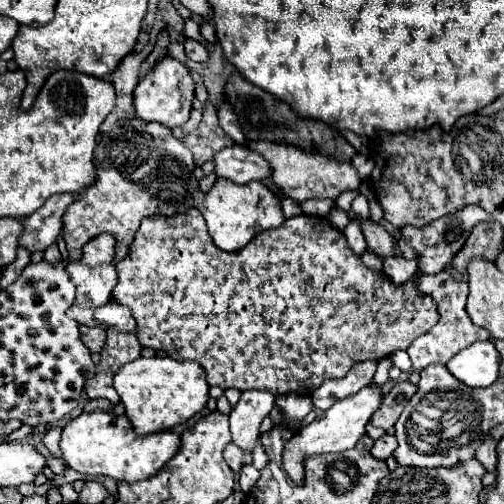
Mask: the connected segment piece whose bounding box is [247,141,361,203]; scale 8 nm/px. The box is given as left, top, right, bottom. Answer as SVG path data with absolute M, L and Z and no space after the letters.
M251 141L247 143L247 147L265 157L265 161L271 167L269 179L275 183L275 187L281 191L283 197L291 197L297 203L303 203L305 199L327 199L327 197L337 199L339 193L357 189L361 181L351 163L335 161L317 153L305 153L293 145L279 145L271 141Z

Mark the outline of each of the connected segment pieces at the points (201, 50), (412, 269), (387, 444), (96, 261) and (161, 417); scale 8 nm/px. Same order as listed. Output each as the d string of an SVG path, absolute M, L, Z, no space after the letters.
M185 39L183 41L183 47L185 47L185 55L193 61L207 61L207 55L209 51L195 39Z
M395 255L395 259L385 259L383 261L383 273L395 285L403 285L403 283L411 281L417 275L417 265L415 263L409 263L401 255Z
M383 435L375 441L375 445L371 449L371 455L377 457L377 459L387 459L387 457L393 455L395 447L397 447L397 439L393 435Z
M101 233L93 237L85 247L83 247L83 257L79 261L69 261L65 265L69 279L77 287L77 297L75 303L69 309L69 317L73 317L77 323L89 323L93 317L93 311L105 303L111 301L111 291L117 285L117 273L113 267L113 251L115 249L115 239L109 233Z
M139 357L119 369L113 387L125 405L125 415L137 435L157 433L185 423L199 413L209 399L205 371L197 361L175 361L171 357Z

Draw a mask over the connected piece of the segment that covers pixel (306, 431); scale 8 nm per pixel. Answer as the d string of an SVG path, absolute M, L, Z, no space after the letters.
M369 385L369 387L361 389L359 393L337 401L333 407L323 411L323 415L317 417L313 423L301 427L285 443L285 449L283 449L283 469L293 479L293 483L297 483L297 485L305 483L305 459L311 457L313 453L323 455L323 453L341 453L341 451L353 449L355 443L359 441L359 437L365 433L365 425L371 419L373 411L379 407L381 397L383 397L381 389Z

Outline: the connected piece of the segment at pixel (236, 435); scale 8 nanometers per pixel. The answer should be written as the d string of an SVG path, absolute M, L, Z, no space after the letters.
M248 390L241 394L237 407L229 413L229 429L231 439L237 447L251 451L257 437L259 437L259 425L267 417L267 413L273 409L275 397L265 391Z

